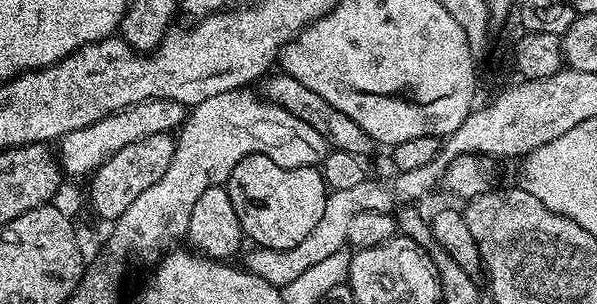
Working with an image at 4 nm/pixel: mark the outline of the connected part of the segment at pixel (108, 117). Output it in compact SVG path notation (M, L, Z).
M147 98L145 102L126 106L113 114L104 114L89 126L80 126L77 130L76 127L69 129L68 133L59 139L58 165L65 175L91 175L108 158L113 158L119 150L126 148L126 144L146 142L150 136L171 135L179 131L185 117L186 108L182 103L169 98Z

